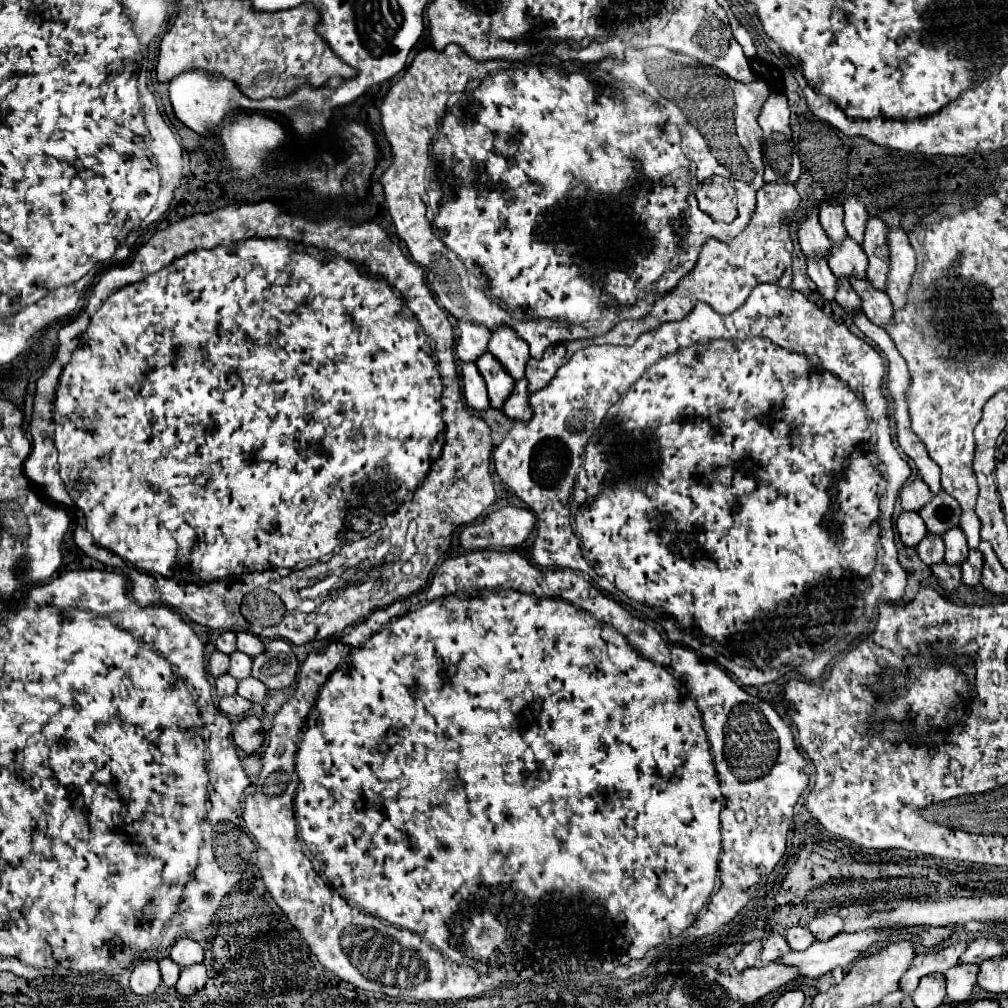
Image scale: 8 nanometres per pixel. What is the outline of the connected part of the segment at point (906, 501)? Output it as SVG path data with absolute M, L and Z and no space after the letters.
M917 475L913 481L909 481L903 487L899 499L901 499L903 511L921 511L921 507L925 507L925 503L929 503L931 497L933 497L933 493L923 483L923 479Z

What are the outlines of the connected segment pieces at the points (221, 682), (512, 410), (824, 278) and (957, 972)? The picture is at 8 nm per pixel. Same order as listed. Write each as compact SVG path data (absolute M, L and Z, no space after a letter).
M221 675L221 677L217 677L215 687L217 687L219 697L233 695L233 693L237 693L237 679L233 679L231 675Z
M521 379L515 383L513 393L505 401L503 413L511 421L529 421L531 409L529 409L529 389L527 389L527 379Z
M809 259L809 277L817 285L825 303L831 303L835 299L835 293L837 293L837 279L831 273L827 261L825 259L815 259L815 261Z
M955 965L951 967L947 977L947 999L951 1003L965 1003L969 1001L969 995L977 983L979 965Z

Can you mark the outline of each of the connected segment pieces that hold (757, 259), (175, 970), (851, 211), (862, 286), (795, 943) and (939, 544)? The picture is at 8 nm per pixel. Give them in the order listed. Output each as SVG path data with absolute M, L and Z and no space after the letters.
M767 183L757 191L757 209L753 213L753 219L745 231L741 231L735 239L729 243L721 243L717 239L709 239L699 255L699 261L695 269L677 285L673 291L663 295L655 301L653 311L639 321L621 321L611 329L611 345L633 345L635 339L647 331L657 329L661 323L667 321L679 321L691 309L695 303L703 301L709 303L717 313L729 315L737 307L745 303L749 293L759 283L773 283L779 287L791 285L791 253L793 253L793 241L789 235L791 219L795 217L795 211L801 203L799 193L789 183Z
M161 959L161 961L159 961L159 969L161 969L163 983L165 983L167 987L173 987L173 985L177 983L179 971L181 971L181 969L175 965L175 961L171 961L171 959Z
M849 195L849 199L845 201L845 227L847 227L849 237L853 237L853 241L861 243L867 219L869 219L869 215L867 215L863 203L859 201L859 197Z
M853 277L851 285L863 301L863 313L867 315L867 319L879 327L889 325L893 319L893 305L891 305L887 293L873 289L873 285L867 279L855 279Z
M791 927L791 929L787 931L785 939L787 939L789 947L795 949L795 951L805 951L805 949L815 941L813 933L811 933L807 927Z
M927 535L925 541L919 543L917 547L917 555L919 559L925 563L925 565L935 565L935 563L941 563L943 561L943 553L945 553L945 545L943 545L943 539L939 535Z

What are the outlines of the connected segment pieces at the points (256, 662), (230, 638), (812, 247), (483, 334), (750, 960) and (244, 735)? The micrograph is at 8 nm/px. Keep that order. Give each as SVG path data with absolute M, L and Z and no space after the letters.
M275 639L267 643L265 653L253 659L253 677L265 683L269 689L285 689L293 685L299 671L299 663L289 643Z
M233 631L221 633L219 639L217 639L217 649L223 651L223 653L227 653L227 655L235 653L235 651L237 651L237 645L235 645L235 633L233 633Z
M811 209L797 227L799 227L799 243L805 257L829 257L829 245L833 243L819 225L815 209Z
M459 321L459 341L457 341L457 357L463 363L475 363L487 351L489 331L481 325L473 325L469 321Z
M753 941L753 943L747 943L745 949L735 957L733 965L737 969L737 973L743 973L745 969L757 965L757 959L759 959L759 951L761 951L761 941Z
M245 715L237 723L233 739L235 739L235 745L243 749L245 753L257 753L265 741L265 731L263 731L261 721L253 715Z

